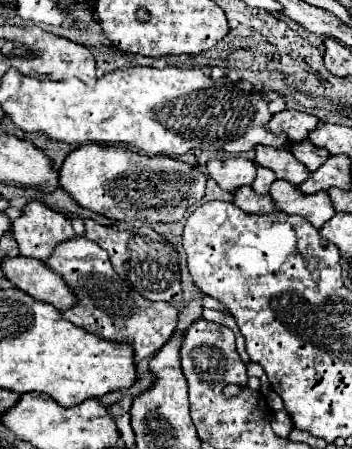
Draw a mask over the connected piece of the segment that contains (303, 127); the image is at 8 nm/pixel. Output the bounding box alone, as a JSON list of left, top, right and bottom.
[268,110,320,142]

